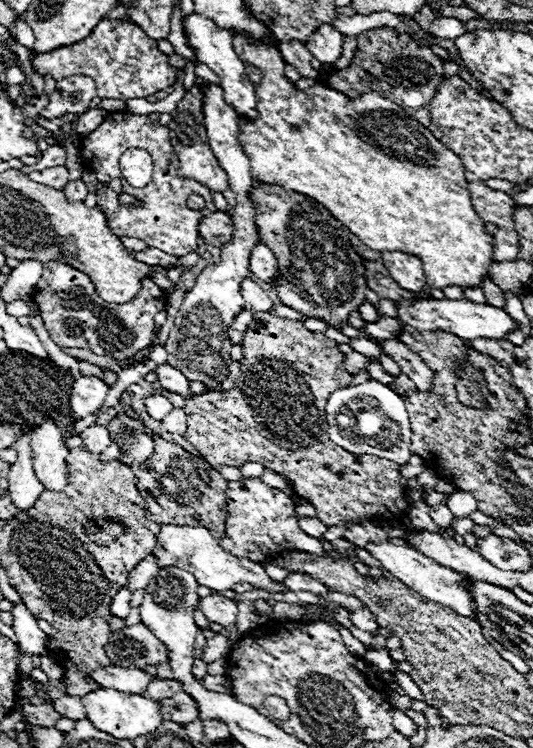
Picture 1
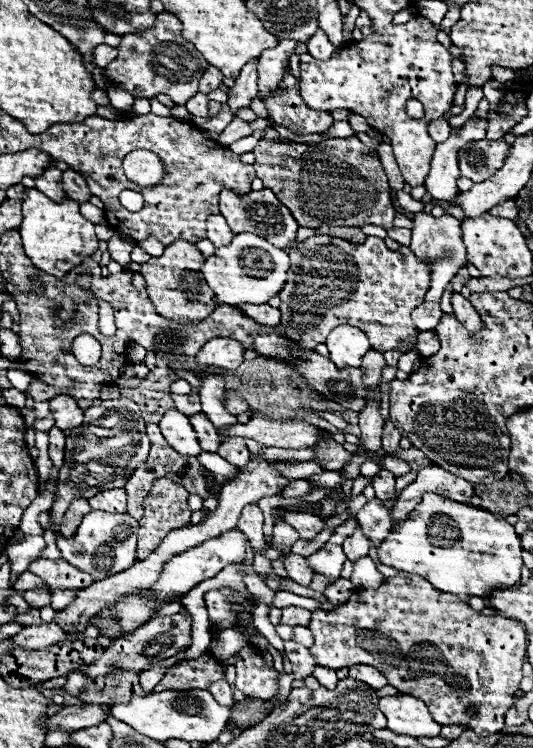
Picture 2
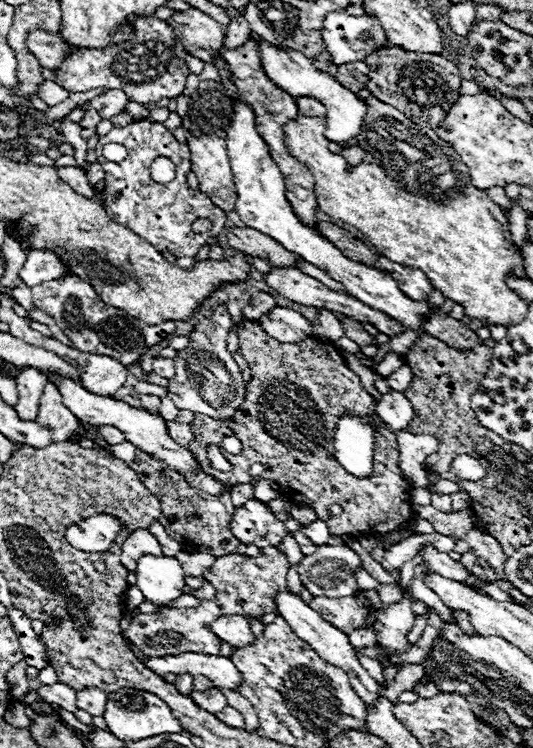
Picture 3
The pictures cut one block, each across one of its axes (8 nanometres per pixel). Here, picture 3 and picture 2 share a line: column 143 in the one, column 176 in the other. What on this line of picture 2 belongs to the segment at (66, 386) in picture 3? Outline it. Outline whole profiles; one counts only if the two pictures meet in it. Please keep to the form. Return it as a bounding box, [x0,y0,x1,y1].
[160,410,200,456]

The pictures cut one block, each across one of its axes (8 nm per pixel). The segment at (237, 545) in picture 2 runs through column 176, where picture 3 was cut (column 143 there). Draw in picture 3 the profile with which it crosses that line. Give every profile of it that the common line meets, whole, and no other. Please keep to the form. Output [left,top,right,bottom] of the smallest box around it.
[136,556,184,604]

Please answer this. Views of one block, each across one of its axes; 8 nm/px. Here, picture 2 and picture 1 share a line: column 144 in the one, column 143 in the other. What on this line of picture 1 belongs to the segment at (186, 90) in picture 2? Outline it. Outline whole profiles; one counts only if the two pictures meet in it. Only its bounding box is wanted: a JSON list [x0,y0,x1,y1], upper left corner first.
[32,20,178,100]

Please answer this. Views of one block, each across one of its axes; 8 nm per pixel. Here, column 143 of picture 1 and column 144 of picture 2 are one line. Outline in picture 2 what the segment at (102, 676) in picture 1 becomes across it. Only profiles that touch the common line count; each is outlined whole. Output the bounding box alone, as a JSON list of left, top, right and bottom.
[140,668,166,692]

